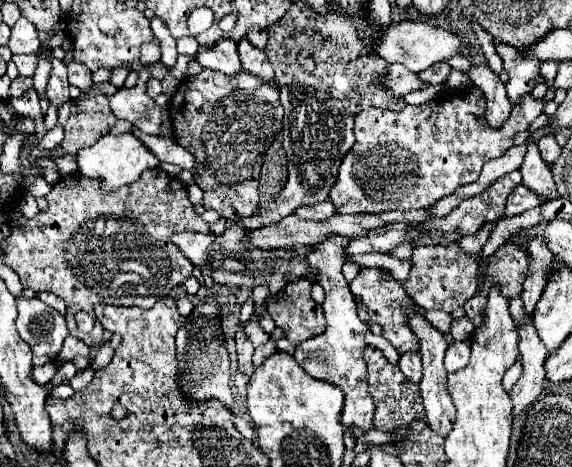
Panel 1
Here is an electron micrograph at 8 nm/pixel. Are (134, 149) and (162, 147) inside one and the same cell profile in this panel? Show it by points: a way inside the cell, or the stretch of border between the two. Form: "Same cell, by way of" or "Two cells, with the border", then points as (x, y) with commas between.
Two cells, with the border (133, 132), (155, 154), (155, 157), (158, 157), (158, 160), (160, 160), (161, 163)

